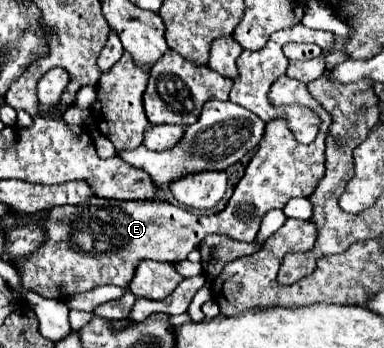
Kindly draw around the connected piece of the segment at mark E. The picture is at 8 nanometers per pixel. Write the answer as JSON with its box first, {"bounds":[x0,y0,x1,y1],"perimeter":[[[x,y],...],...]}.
{"bounds":[16,75,332,299],"perimeter":[[[282,75],[274,81],[270,99],[276,105],[314,105],[314,111],[322,117],[322,125],[314,143],[300,145],[288,131],[286,121],[270,121],[254,157],[244,171],[244,177],[234,187],[228,205],[216,215],[194,215],[166,201],[112,201],[102,197],[92,197],[84,205],[54,207],[52,211],[44,213],[48,235],[46,243],[34,255],[26,257],[26,263],[22,261],[22,265],[16,265],[24,287],[50,299],[64,299],[64,295],[92,291],[102,285],[128,287],[136,265],[142,259],[168,263],[184,261],[188,253],[198,249],[202,239],[210,233],[228,235],[246,243],[254,241],[266,211],[282,209],[292,197],[310,197],[314,193],[318,181],[324,177],[324,139],[332,123],[332,117],[318,101],[314,101],[314,97],[308,93],[308,87],[302,81],[290,79],[288,75]]]}

